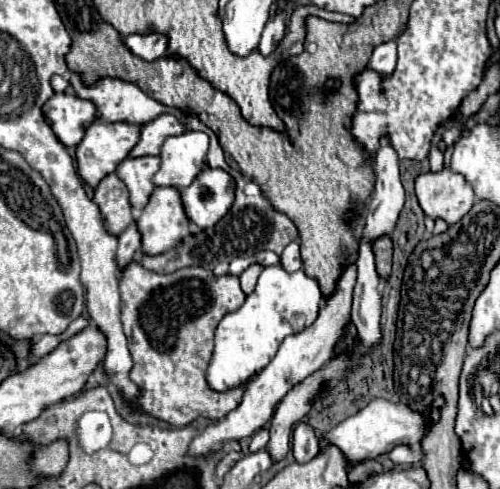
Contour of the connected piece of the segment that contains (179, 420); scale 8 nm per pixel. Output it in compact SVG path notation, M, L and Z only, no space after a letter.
M133 260L117 276L123 302L121 322L135 362L129 378L143 392L123 404L171 426L187 426L195 418L221 420L235 410L243 400L247 384L257 374L245 382L245 388L237 386L229 392L215 392L207 384L205 370L211 358L213 330L225 314L235 312L245 300L239 278L233 274L215 276L199 266L181 268L173 274L157 274Z

